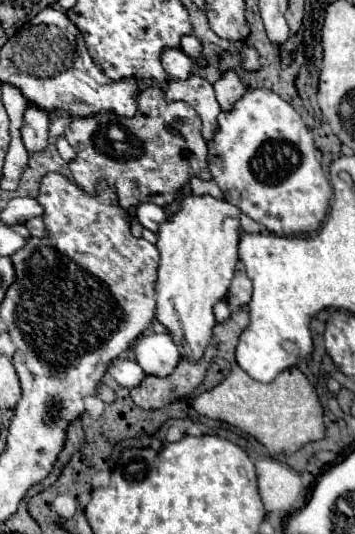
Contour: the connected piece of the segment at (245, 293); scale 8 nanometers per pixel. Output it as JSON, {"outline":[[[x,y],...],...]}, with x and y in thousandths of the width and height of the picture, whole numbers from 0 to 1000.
{"outline":[[[668,507],[662,519],[656,519],[651,541],[645,541],[634,564],[639,564],[656,579],[685,575],[685,571],[696,571],[701,560],[707,560],[707,541],[713,541],[713,537],[707,537],[707,526],[701,526],[701,519],[690,515],[690,507]]]}

